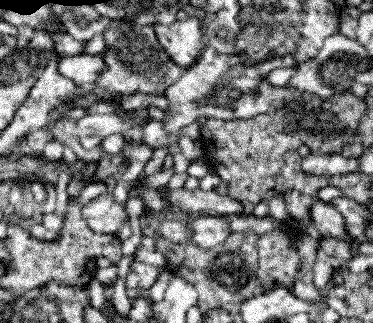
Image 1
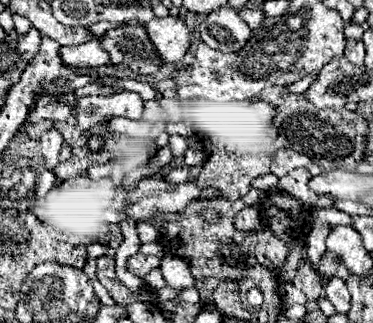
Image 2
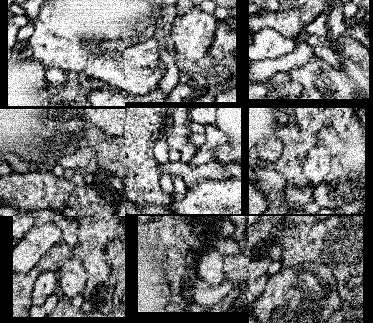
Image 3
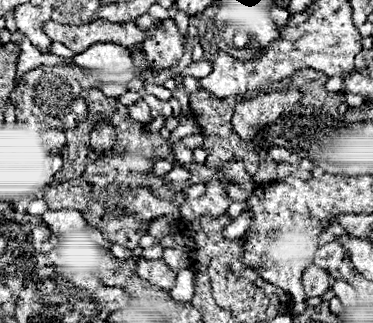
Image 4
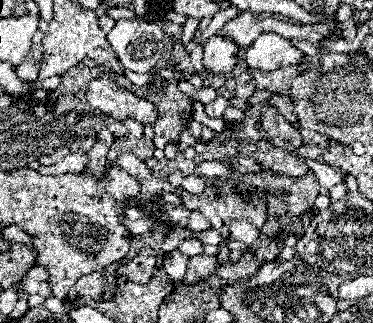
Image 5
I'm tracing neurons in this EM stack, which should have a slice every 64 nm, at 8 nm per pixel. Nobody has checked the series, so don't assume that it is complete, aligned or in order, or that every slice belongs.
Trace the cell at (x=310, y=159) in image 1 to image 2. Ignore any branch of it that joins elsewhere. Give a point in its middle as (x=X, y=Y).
(x=341, y=184)

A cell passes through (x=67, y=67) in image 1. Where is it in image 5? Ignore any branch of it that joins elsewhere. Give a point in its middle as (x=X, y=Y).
(x=271, y=51)

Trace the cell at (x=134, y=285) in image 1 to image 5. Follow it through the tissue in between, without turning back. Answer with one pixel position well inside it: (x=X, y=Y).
(x=199, y=267)

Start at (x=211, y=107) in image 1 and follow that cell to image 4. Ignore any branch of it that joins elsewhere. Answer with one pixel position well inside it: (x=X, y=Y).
(x=323, y=39)

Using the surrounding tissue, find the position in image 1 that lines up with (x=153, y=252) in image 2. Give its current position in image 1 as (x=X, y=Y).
(x=160, y=265)

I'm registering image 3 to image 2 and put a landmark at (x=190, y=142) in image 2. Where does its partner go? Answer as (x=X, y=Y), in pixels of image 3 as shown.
(x=169, y=143)

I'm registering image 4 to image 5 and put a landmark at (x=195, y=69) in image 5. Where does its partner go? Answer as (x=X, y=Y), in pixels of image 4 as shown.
(x=185, y=68)

